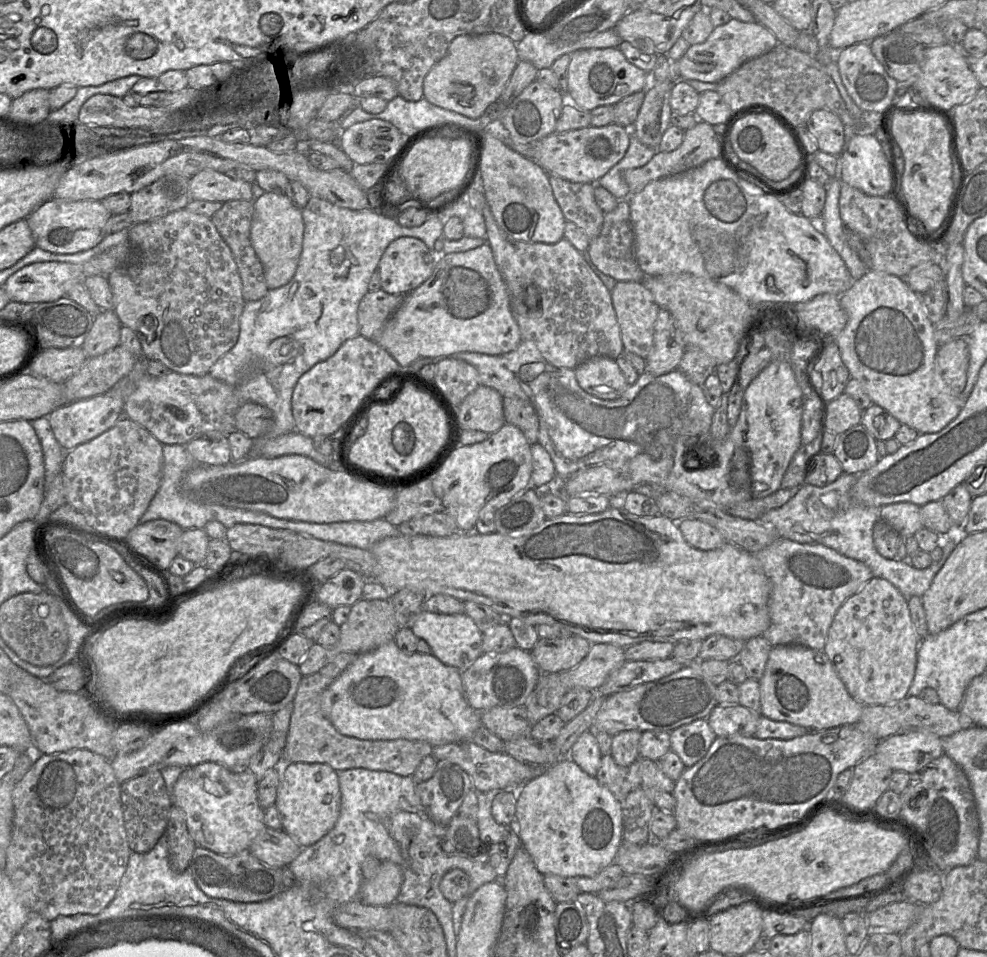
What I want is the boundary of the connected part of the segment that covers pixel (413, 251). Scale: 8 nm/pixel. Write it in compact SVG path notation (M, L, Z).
M399 237L385 249L379 264L381 289L407 295L432 274L434 262L426 244L414 237Z

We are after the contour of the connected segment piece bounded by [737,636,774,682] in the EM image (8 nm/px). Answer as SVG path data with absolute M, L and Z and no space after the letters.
M763 636L746 641L737 661L745 668L748 678L759 682L764 674L772 648L774 647Z

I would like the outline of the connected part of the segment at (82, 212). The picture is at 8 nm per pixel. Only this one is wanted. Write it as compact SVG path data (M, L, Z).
M51 198L39 205L26 220L37 247L56 254L74 254L93 248L103 240L110 216L101 201Z

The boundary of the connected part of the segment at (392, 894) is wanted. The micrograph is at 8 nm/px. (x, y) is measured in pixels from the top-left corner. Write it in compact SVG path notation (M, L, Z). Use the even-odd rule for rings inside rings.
M382 861L377 875L363 882L359 900L366 905L389 906L396 901L403 880L400 866L391 861Z

